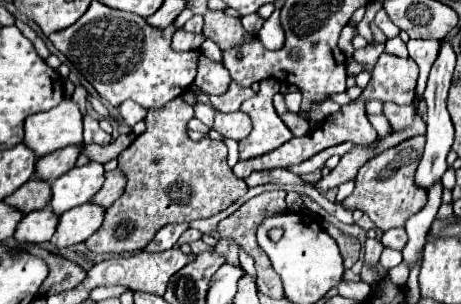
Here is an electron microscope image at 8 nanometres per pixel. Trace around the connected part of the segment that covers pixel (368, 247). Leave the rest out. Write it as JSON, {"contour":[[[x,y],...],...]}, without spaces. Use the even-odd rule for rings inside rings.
{"contour":[[[366,239],[366,245],[364,245],[364,265],[376,267],[382,249],[384,247],[382,247],[382,243],[378,239]]]}

